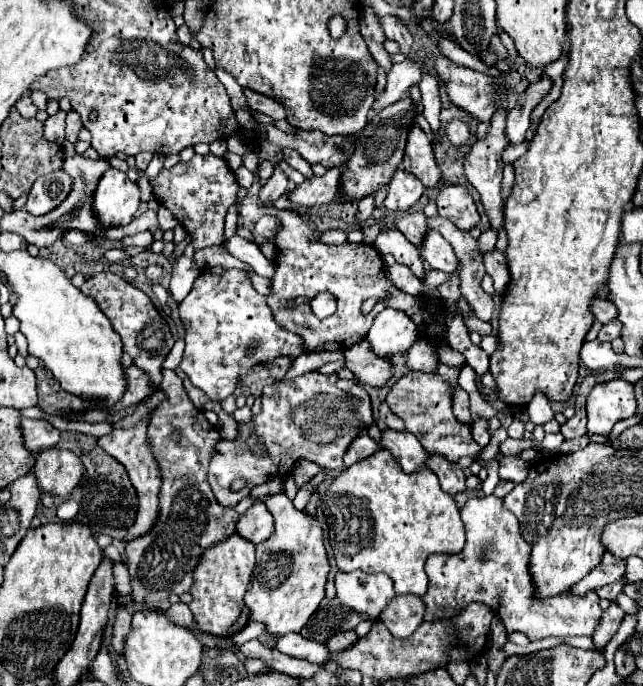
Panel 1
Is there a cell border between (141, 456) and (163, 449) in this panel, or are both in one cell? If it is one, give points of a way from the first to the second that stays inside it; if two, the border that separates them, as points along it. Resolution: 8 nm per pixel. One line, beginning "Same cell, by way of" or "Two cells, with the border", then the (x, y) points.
Two cells, with the border (143, 536), (156, 526), (160, 518), (159, 494), (162, 486), (162, 476), (158, 460), (154, 457), (147, 434), (151, 413)

